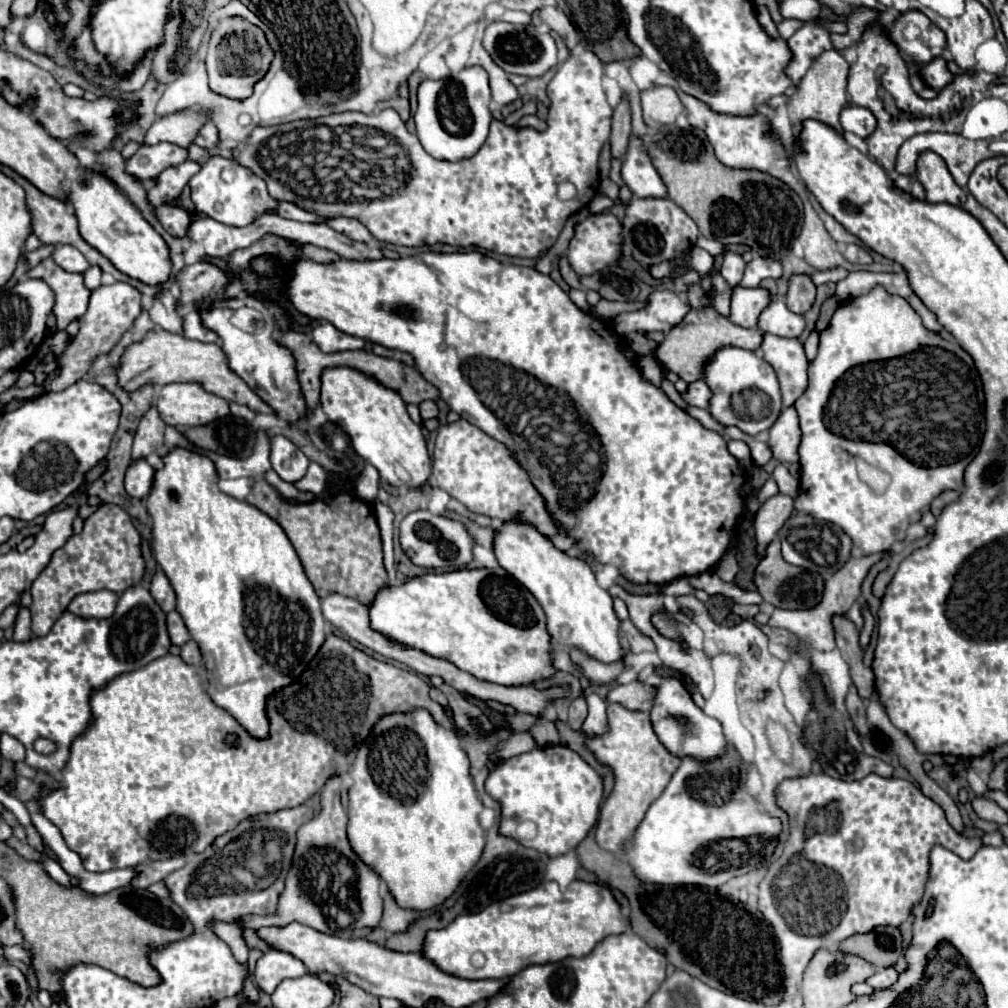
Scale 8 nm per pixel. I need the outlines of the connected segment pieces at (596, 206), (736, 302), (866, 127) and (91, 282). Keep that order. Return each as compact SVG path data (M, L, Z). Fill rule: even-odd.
M597 195L588 205L588 210L590 210L590 213L600 213L610 210L612 206L614 206L614 202L612 202L608 196ZM602 208L604 208L604 210L602 210Z
M732 288L732 304L728 320L742 328L754 328L758 314L770 304L768 290L764 288Z
M848 104L842 108L840 112L840 124L846 132L854 132L860 138L866 138L874 132L876 128L876 118L868 108L856 106L856 104Z
M92 266L92 268L88 268L88 270L84 272L84 282L86 282L86 286L88 286L90 290L96 290L96 288L100 286L100 276L102 276L100 266Z

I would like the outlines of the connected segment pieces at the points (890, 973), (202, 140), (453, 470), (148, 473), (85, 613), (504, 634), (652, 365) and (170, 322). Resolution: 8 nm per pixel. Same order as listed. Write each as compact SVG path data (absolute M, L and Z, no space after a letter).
M882 968L882 970L876 970L868 980L866 984L870 984L872 988L886 988L886 986L892 986L898 978L898 972L894 968Z
M210 120L204 122L198 136L194 138L194 144L202 146L202 148L214 148L218 144L218 130L214 130L214 122L210 122Z
M466 420L444 424L438 428L434 446L432 484L446 490L452 498L462 502L470 512L498 518L502 522L520 520L534 526L544 536L560 534L560 526L550 522L546 504L538 490L534 490L526 470L512 458L512 454L498 440L482 434Z
M136 460L130 464L130 470L126 472L126 492L134 498L146 498L152 490L152 482L154 482L154 468L146 462L146 460Z
M98 590L76 596L68 610L80 618L110 618L114 614L118 594L112 590Z
M464 568L442 574L428 572L408 578L398 586L382 586L368 606L368 616L374 632L380 632L388 640L420 650L428 656L450 660L478 680L502 686L522 686L554 674L554 666L550 662L550 634L546 632L544 612L538 602L530 602L530 592L502 568Z
M640 358L638 360L638 366L640 366L640 372L646 380L650 380L652 384L660 387L661 382L661 369L652 358Z
M162 288L152 298L152 308L148 310L152 322L156 322L160 328L170 332L182 332L182 316L176 310L176 298L170 294L170 290Z

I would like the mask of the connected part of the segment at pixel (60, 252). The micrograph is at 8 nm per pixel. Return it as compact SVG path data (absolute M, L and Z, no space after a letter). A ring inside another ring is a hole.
M68 244L56 246L52 260L66 272L84 272L88 268L88 260L80 254L80 250L76 250L74 246L68 246Z

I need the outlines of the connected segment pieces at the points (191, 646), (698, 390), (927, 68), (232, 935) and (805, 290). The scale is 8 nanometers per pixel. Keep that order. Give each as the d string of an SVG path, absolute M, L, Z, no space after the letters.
M190 640L190 642L186 642L186 644L182 646L180 658L182 658L186 664L202 664L202 656L200 656L198 644L196 644L194 640Z
M692 382L688 392L682 394L682 398L688 402L688 404L694 404L698 408L708 408L708 402L712 398L712 390L706 382Z
M940 56L930 60L928 64L922 64L918 74L920 74L920 80L934 90L942 90L942 86L946 86L946 82L950 82L950 78L954 78L946 68L946 60Z
M212 922L214 932L232 948L232 954L236 956L238 962L248 960L248 946L242 936L242 928L236 924L226 924L226 922Z
M792 274L788 282L786 306L796 314L806 314L816 300L816 286L808 274Z

